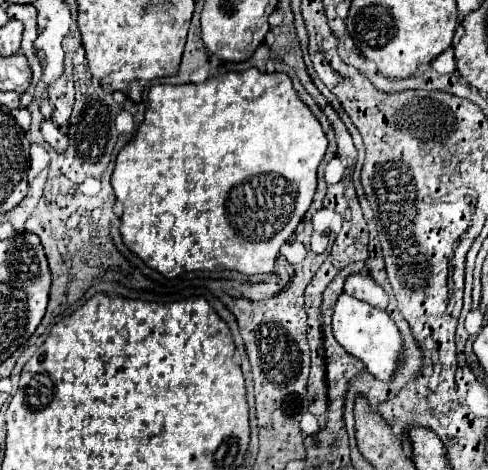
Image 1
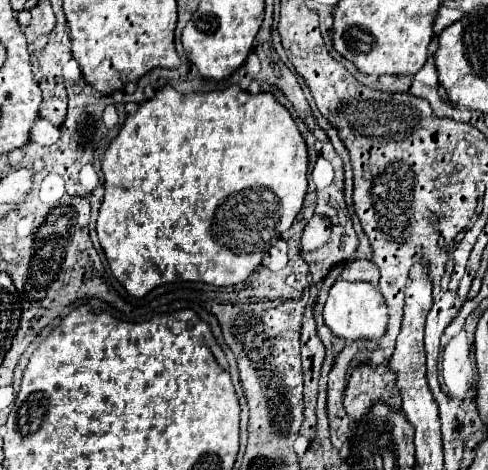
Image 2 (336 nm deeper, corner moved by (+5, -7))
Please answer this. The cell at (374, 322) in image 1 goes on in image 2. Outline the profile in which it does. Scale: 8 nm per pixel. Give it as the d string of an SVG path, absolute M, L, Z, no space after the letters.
M337 279L329 291L327 303L323 307L325 325L345 341L371 339L377 341L385 335L387 329L387 305L377 285L365 281L345 281Z

